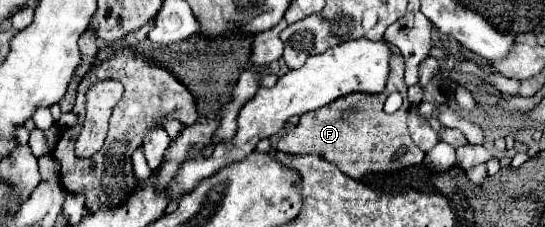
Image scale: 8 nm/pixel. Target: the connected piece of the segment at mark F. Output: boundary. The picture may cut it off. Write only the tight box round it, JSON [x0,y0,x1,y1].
[277,58,425,180]

